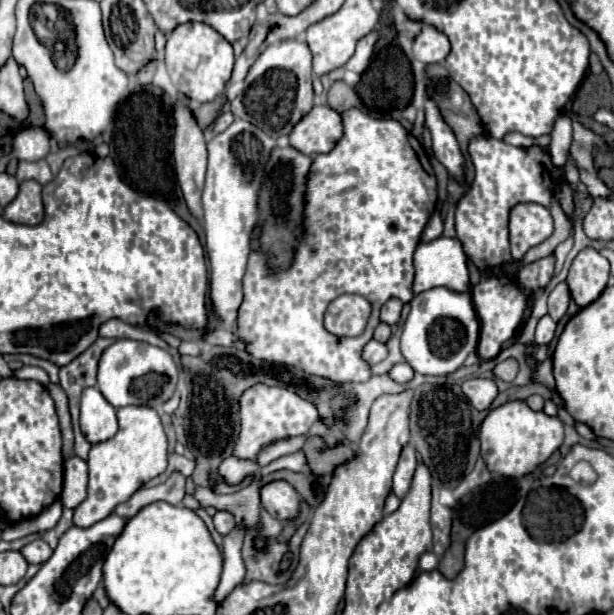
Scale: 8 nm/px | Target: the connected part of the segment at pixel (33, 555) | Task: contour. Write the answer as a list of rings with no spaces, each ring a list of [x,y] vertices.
[[[37,538],[37,540],[33,540],[31,544],[27,544],[27,546],[21,550],[21,554],[27,558],[29,564],[43,564],[43,562],[47,562],[47,560],[51,558],[53,550],[49,548],[49,544],[47,544],[45,540]]]

